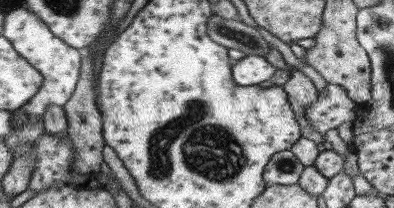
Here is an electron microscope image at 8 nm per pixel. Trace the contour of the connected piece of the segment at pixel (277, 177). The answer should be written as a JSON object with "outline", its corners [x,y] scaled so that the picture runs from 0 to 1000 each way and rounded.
{"outline":[[[741,716],[718,721],[685,764],[670,865],[678,889],[751,889],[772,832],[772,808],[774,793]]]}

